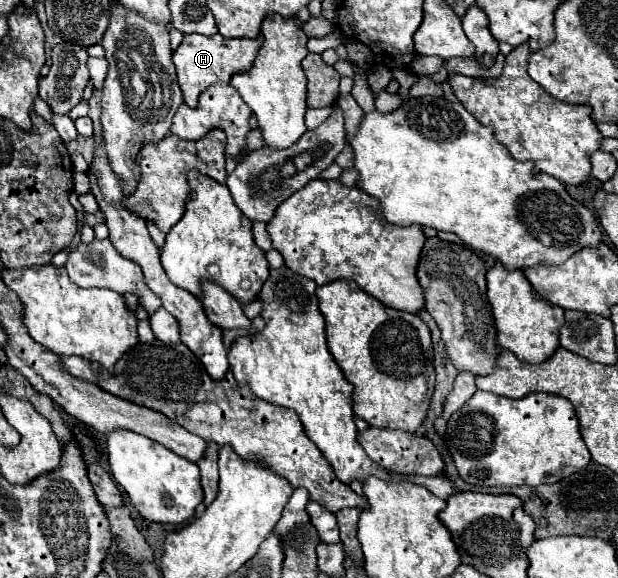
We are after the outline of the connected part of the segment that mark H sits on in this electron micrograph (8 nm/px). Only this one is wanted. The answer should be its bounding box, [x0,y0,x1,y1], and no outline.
[173,34,263,108]

